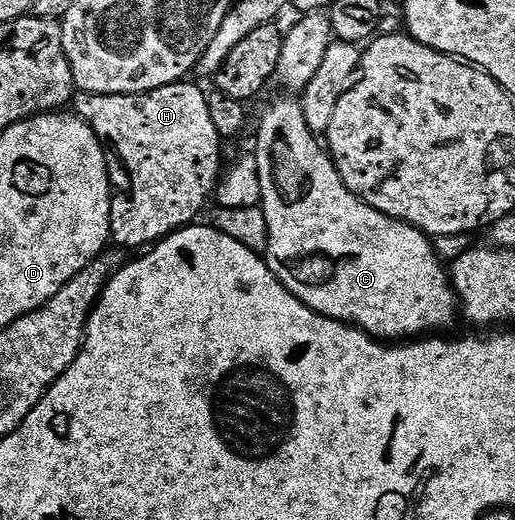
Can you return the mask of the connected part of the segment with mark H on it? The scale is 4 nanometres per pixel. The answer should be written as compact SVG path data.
M191 80L174 82L144 94L85 94L79 92L74 95L73 110L84 122L90 124L93 132L107 151L107 168L111 172L111 184L113 187L111 196L111 236L114 245L150 247L152 244L166 238L168 234L174 234L175 231L183 229L184 226L192 225L198 219L195 217L206 208L207 201L209 203L212 201L215 188L218 186L221 177L221 165L219 166L219 145L221 145L221 139L217 128L213 128L212 117L209 116L207 94L204 91L199 91L191 83Z

